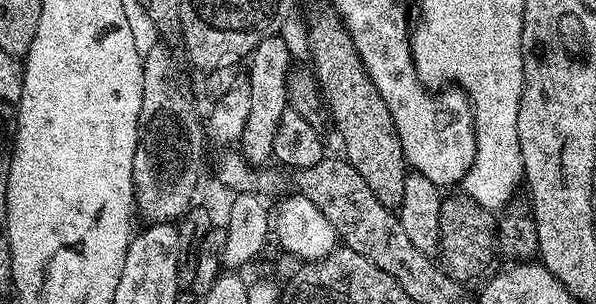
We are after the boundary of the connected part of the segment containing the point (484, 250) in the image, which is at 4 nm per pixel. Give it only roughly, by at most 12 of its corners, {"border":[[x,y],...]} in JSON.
{"border":[[469,195],[440,200],[438,263],[461,284],[492,263],[498,219]]}

